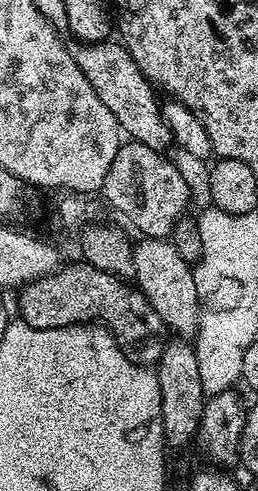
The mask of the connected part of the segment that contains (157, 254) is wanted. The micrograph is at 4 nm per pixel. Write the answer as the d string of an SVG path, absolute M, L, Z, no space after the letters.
M139 239L134 249L134 275L136 287L144 293L152 310L160 314L163 325L171 328L171 333L179 337L190 338L197 333L200 315L200 301L196 294L194 268L191 261L180 258L169 239Z

